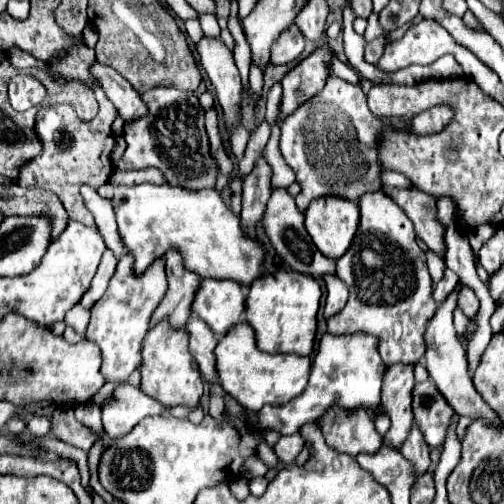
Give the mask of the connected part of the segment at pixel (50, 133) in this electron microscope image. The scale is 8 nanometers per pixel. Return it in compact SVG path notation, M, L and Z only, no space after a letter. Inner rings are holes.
M100 86L94 88L94 94L96 94L99 110L96 118L88 120L88 122L80 120L70 106L40 108L38 116L36 116L36 134L42 142L42 152L36 158L28 160L18 170L20 186L40 186L44 190L52 190L62 200L70 220L78 220L86 226L94 226L94 218L82 202L80 186L88 184L92 188L98 188L104 182L108 182L108 178L112 176L110 150L114 146L114 136L112 136L110 126L118 116L116 108L112 106L112 102L108 102L108 98L106 98L104 90L100 90Z

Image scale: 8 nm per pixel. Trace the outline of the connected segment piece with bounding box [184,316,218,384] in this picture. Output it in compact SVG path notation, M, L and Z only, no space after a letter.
M190 316L184 330L188 330L188 344L190 344L190 354L196 358L202 376L212 384L216 382L216 368L214 368L214 348L218 344L218 334L212 334L200 318Z

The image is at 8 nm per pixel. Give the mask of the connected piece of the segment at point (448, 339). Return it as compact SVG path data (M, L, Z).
M458 288L438 306L436 314L430 318L428 326L426 326L426 370L430 374L430 378L434 380L434 384L438 386L438 390L442 392L442 396L446 398L446 402L454 408L456 414L460 416L470 416L474 420L484 420L488 426L502 427L503 423L499 416L480 398L480 394L476 392L476 388L472 386L472 380L468 376L468 362L466 362L466 350L462 346L462 342L458 340L458 334L454 330L452 324L452 312L456 308L456 296L458 296Z

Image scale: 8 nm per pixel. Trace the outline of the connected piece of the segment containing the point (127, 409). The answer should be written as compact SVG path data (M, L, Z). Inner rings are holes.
M120 384L112 392L112 400L102 406L102 424L108 438L124 436L146 416L166 414L158 402L142 394L132 384Z

